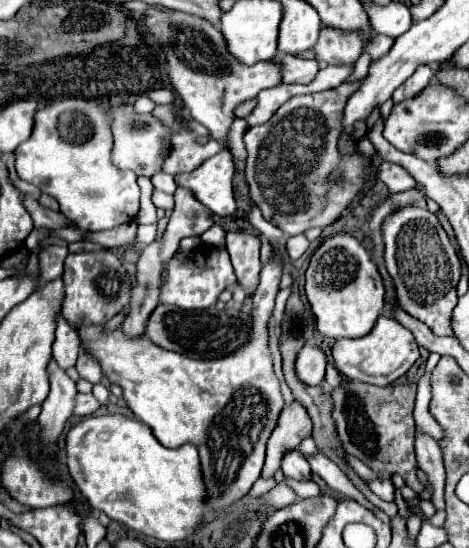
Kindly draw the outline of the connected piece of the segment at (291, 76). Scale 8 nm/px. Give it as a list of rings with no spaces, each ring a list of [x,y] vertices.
[[[281,52],[271,60],[281,66],[281,82],[285,84],[309,84],[319,70],[317,60],[305,60],[299,56],[293,58]]]

